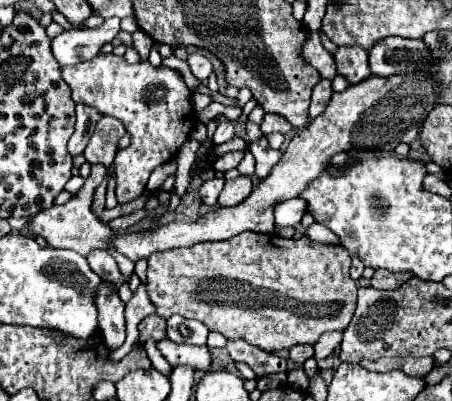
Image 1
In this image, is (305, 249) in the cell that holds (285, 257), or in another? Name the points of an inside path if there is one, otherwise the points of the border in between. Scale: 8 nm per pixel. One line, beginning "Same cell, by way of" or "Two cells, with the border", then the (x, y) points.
Same cell, by way of (293, 252)

